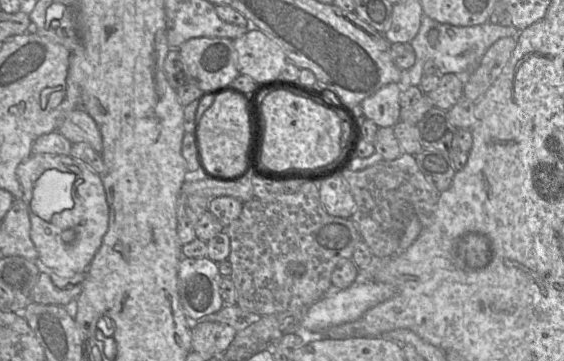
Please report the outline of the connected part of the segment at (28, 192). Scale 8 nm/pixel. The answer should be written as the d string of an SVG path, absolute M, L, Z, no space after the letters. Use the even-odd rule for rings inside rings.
M34 153L28 159L26 159L23 162L21 162L18 165L17 169L16 169L16 175L17 175L17 178L18 178L18 180L20 182L21 189L22 189L22 192L23 192L22 200L26 204L27 211L28 211L28 214L29 214L30 224L31 224L30 238L31 238L32 242L34 243L34 246L35 246L35 248L36 248L36 250L38 252L38 261L42 265L46 266L47 268L50 268L56 275L58 275L60 277L63 277L63 278L70 278L70 277L74 276L77 273L86 272L86 270L87 270L89 264L91 263L94 255L96 254L97 250L101 246L102 239L103 239L105 233L108 230L109 205L108 205L107 200L106 200L106 194L105 194L105 190L104 190L104 186L103 186L103 182L102 182L102 176L97 174L97 173L95 173L83 161L81 161L80 159L76 159L76 158L72 157L71 155L41 154L41 153ZM48 169L57 169L57 170L62 171L62 172L72 172L72 173L74 173L76 175L76 180L75 180L75 182L74 182L74 184L72 186L72 191L71 191L72 198L73 198L73 201L74 201L73 208L64 210L64 211L59 212L59 213L56 213L56 214L53 215L53 217L50 220L45 221L45 220L40 219L36 215L34 215L34 213L30 213L30 210L27 207L27 204L30 204L30 199L32 197L32 189L33 189L34 183L38 180L38 178L42 175L42 173L44 171L48 170Z

